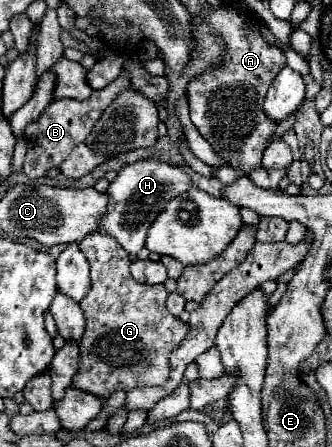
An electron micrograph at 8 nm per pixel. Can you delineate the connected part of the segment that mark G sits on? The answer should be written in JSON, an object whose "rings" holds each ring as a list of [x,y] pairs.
{"rings":[[[92,233],[80,245],[80,251],[86,255],[92,273],[92,289],[82,299],[80,307],[86,317],[84,331],[84,351],[80,353],[80,369],[74,377],[74,387],[90,391],[100,399],[108,399],[114,391],[130,391],[134,387],[162,386],[169,377],[170,353],[188,333],[188,323],[182,323],[166,309],[166,289],[164,285],[146,285],[138,283],[130,275],[130,259],[122,245],[106,233]]]}

